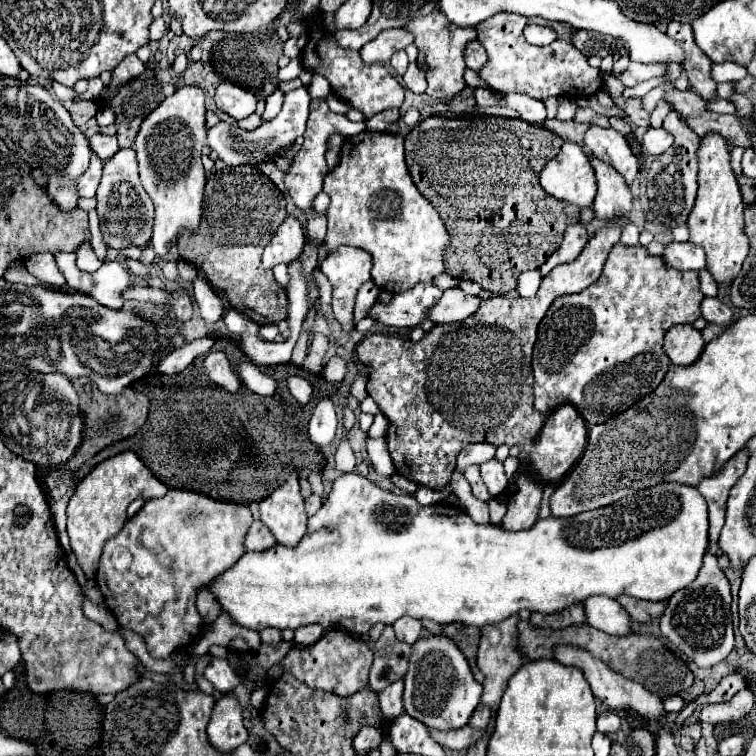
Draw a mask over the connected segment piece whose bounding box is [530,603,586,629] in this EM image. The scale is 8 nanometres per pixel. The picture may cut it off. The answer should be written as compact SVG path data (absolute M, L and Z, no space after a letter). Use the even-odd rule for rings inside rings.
M572 603L572 607L566 607L562 613L558 611L556 615L540 615L532 613L530 623L536 627L552 627L552 629L562 629L568 625L580 625L586 623L584 617L584 607L580 603Z

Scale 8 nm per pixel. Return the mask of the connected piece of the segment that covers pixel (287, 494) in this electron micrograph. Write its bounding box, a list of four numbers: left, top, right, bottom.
[260,471,306,547]

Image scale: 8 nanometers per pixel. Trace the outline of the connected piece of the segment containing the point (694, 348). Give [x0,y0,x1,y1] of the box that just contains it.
[664,325,704,365]

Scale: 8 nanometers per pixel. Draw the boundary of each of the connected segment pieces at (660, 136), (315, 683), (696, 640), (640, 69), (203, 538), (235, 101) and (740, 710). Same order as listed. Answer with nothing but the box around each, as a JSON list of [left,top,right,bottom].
[[644,129,674,155],[282,629,372,695],[660,553,734,669],[620,61,666,87],[96,489,252,659],[214,81,258,121],[698,689,754,725]]

